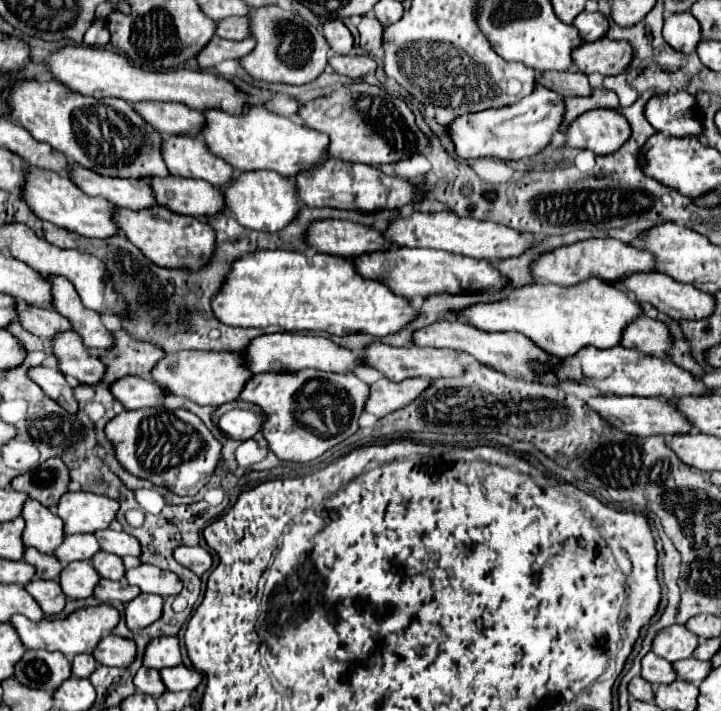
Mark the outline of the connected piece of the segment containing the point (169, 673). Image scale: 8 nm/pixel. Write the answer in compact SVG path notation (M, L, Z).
M174 666L168 670L160 670L160 676L162 676L162 680L170 692L194 690L202 682L202 674L186 668L186 666Z

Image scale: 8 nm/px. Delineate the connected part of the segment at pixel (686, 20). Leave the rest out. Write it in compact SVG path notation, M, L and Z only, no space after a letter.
M690 12L668 16L664 22L664 40L684 54L694 52L702 40L698 20Z

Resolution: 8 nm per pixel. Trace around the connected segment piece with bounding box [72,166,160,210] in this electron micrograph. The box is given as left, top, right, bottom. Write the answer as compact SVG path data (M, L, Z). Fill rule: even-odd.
M76 166L76 174L72 176L80 190L90 196L100 196L110 200L114 206L128 210L144 210L160 206L154 190L144 180L122 180L122 178L104 178L100 174L92 174L82 166Z

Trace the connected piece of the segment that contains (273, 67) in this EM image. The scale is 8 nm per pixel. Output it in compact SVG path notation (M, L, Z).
M278 6L264 8L264 10L252 10L252 36L256 38L256 48L252 54L240 58L242 68L254 78L264 82L284 82L284 84L308 84L316 80L326 64L328 64L328 42L322 36L322 32L304 20L302 28L302 16L282 10Z

